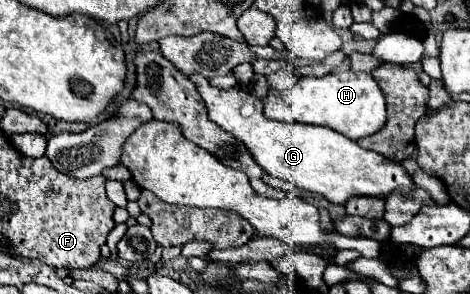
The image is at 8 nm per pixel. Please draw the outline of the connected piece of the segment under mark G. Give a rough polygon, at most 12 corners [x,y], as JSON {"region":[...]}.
{"region":[[211,87],[211,121],[273,177],[335,205],[415,189],[399,161],[327,127],[271,121]]}

